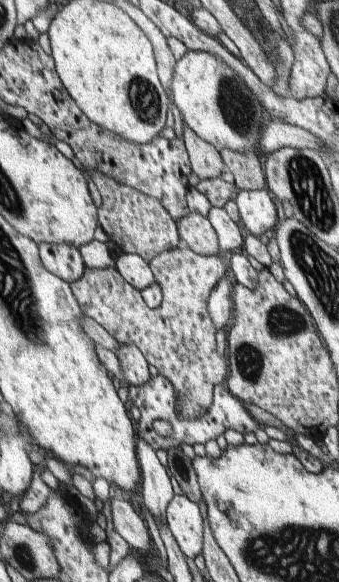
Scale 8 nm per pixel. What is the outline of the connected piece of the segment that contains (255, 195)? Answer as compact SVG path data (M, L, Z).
M239 190L236 199L234 200L237 203L239 214L241 217L241 227L246 233L260 237L264 234L273 234L274 225L276 225L276 205L266 190Z

